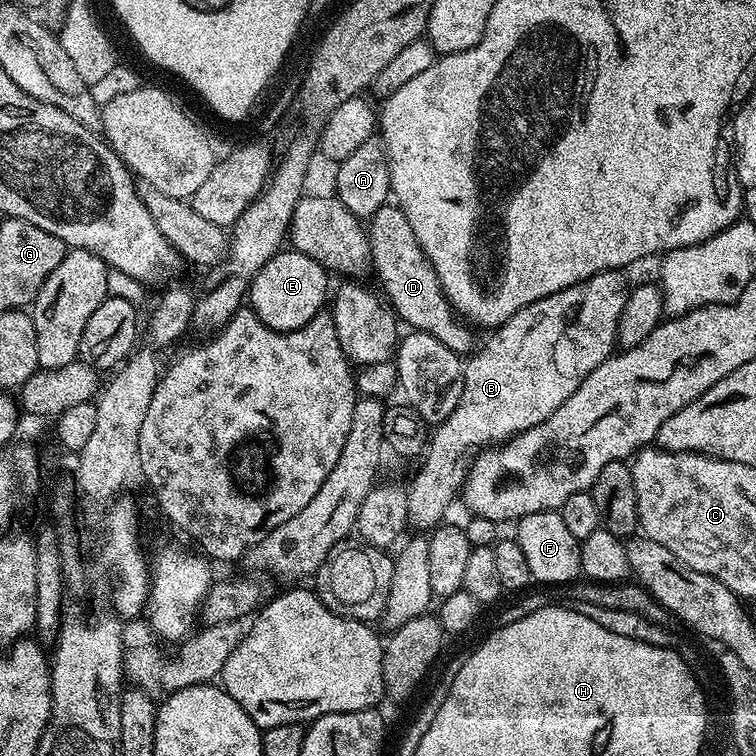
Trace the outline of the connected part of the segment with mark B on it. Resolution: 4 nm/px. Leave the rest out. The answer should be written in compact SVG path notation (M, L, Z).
M623 271L599 272L594 274L589 280L578 282L574 286L570 286L566 290L558 290L558 294L550 294L546 298L542 298L538 302L534 302L530 306L526 306L522 310L518 310L518 314L511 316L506 323L501 324L499 328L491 333L492 336L485 342L484 346L479 348L467 357L464 365L464 385L462 386L462 398L458 398L458 406L454 410L454 414L450 414L450 418L446 418L446 422L435 425L431 429L430 439L427 441L426 451L423 453L422 459L419 461L420 469L416 472L416 477L412 481L407 481L408 490L408 523L416 530L431 530L445 519L444 511L452 504L452 499L461 495L464 487L464 478L468 475L469 465L460 461L460 455L463 452L469 454L475 453L477 450L491 448L497 444L503 444L509 440L511 436L516 436L519 432L530 430L534 426L538 426L538 422L546 422L546 418L550 418L550 414L554 414L554 410L558 410L558 406L562 406L562 402L566 402L566 398L570 398L570 394L574 394L574 390L578 390L578 386L582 386L582 382L586 378L586 374L590 374L590 370L594 370L601 362L613 355L614 349L617 347L616 331L618 330L619 319L622 318L623 307L626 306L628 294L630 291L630 283L624 277Z

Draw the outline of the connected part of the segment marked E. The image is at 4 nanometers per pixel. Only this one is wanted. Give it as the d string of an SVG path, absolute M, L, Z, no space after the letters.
M281 250L265 262L262 270L258 270L248 287L246 300L252 313L267 328L273 328L275 332L293 332L306 326L310 318L325 311L330 300L328 279L328 269L314 262L314 258L306 258L306 254L295 250Z

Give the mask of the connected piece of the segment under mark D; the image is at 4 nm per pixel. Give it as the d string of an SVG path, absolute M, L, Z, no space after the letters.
M389 202L383 204L371 216L370 221L367 223L366 231L368 234L368 245L372 251L370 257L371 271L373 273L376 271L376 276L380 279L381 284L379 284L379 287L382 289L383 295L397 317L403 323L405 320L409 324L407 326L409 329L425 332L426 334L434 334L434 338L438 338L438 342L442 342L442 346L446 346L458 354L471 353L474 348L474 345L472 346L473 329L463 319L458 318L457 313L452 307L452 303L446 298L444 288L440 285L438 274L434 270L434 266L426 258L426 254L422 250L418 238L414 236L414 229L410 226L410 222L406 218L404 211L395 203Z

